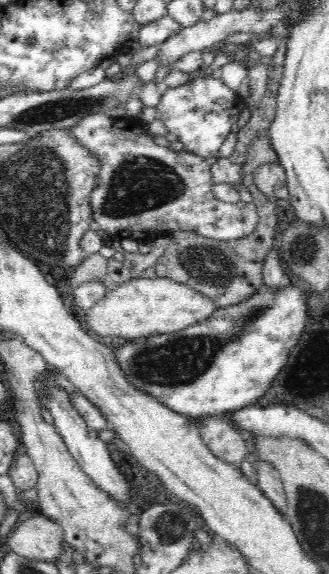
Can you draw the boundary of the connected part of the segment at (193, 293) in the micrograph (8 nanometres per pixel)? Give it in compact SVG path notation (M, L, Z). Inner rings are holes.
M158 277L131 279L130 281L117 285L113 290L107 292L103 299L94 305L92 309L85 311L81 319L85 328L90 328L100 340L108 342L110 337L120 337L124 341L144 338L152 335L162 335L182 331L192 324L202 323L210 315L218 311L216 304L207 295L192 289L186 283L178 283L172 279Z

